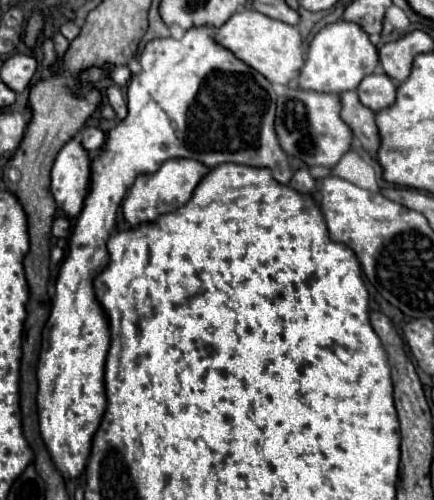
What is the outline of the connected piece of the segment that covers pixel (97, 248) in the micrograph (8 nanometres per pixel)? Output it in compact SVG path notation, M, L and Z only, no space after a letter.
M197 26L185 32L183 38L163 38L147 42L141 52L141 72L135 74L127 86L127 116L107 134L105 148L91 162L91 184L83 202L83 210L75 222L69 254L61 264L55 296L51 300L51 314L43 328L41 356L37 366L37 408L39 408L39 430L51 452L51 458L59 472L67 478L79 476L87 464L93 432L99 428L105 412L105 386L103 368L109 350L109 320L97 302L93 280L109 262L107 240L115 228L117 208L141 174L153 174L165 160L171 158L193 158L213 168L223 162L235 162L245 166L265 166L273 170L273 178L281 184L291 180L287 168L287 154L279 146L275 132L275 110L277 94L271 82L239 60L231 50L223 48L215 40L215 26Z

